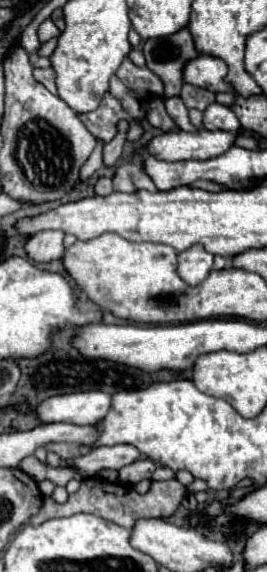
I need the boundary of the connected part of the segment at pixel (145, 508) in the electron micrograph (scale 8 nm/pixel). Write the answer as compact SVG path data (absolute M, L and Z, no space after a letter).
M86 478L86 480L82 480L80 490L70 494L66 506L54 502L52 498L44 498L44 504L42 504L40 512L30 520L30 524L40 526L42 522L46 522L50 518L88 512L88 514L96 514L104 520L110 520L110 522L114 522L122 528L132 528L134 522L140 520L140 518L166 518L166 516L172 516L176 512L176 508L180 506L182 498L186 496L186 492L188 492L188 488L178 480L152 482L152 486L146 494L138 494L134 488L128 488L124 484L110 484L110 482L102 482L98 478Z

